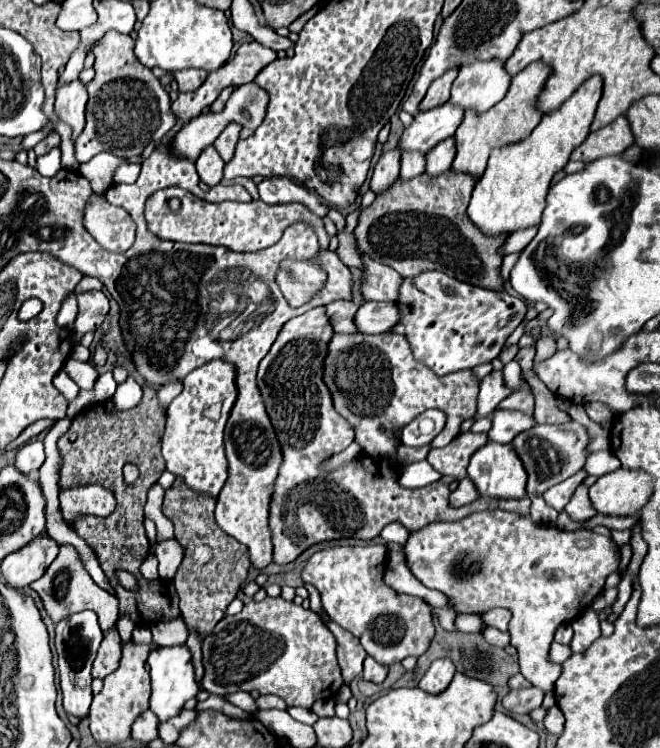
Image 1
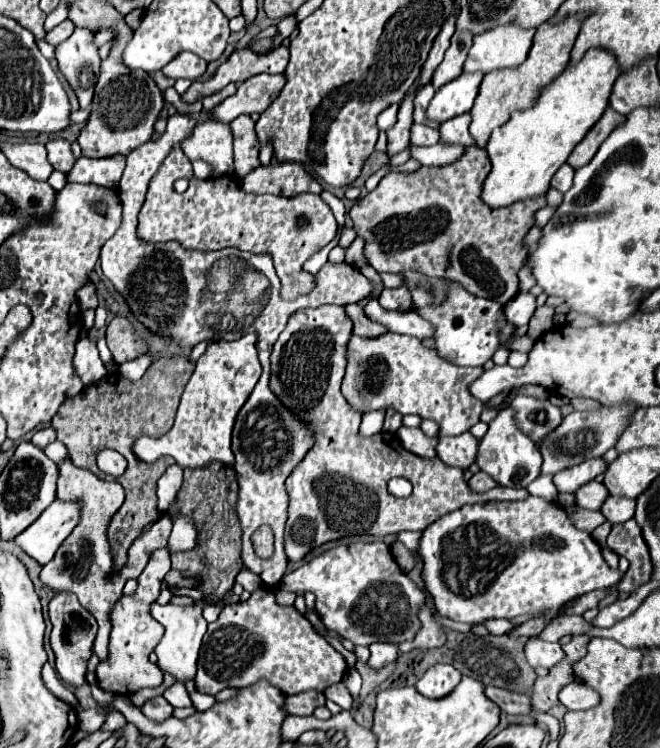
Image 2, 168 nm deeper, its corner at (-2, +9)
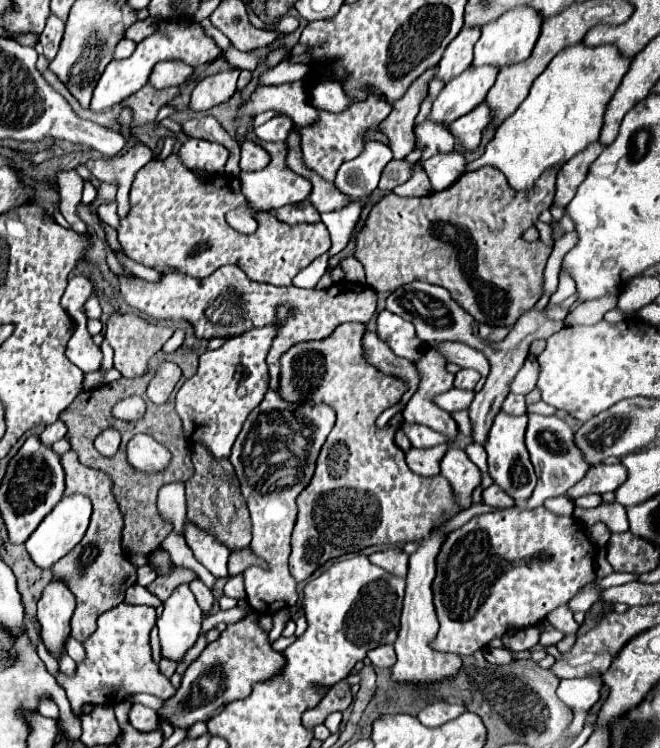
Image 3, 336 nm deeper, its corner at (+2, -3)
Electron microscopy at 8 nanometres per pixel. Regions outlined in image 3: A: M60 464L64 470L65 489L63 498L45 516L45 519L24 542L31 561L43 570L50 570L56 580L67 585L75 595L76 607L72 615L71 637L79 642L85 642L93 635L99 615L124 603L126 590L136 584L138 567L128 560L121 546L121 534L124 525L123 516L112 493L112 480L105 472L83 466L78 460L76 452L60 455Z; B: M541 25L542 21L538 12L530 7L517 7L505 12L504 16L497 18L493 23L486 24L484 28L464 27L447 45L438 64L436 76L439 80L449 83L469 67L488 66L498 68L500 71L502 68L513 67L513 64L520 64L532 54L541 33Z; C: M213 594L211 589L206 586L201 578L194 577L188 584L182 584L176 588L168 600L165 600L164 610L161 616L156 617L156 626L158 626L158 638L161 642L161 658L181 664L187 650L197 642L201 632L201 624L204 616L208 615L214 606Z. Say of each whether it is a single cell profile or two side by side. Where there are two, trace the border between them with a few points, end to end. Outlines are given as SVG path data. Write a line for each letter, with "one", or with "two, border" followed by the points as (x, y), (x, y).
A: two, border (64, 497), (74, 493), (85, 495), (91, 502), (91, 513), (80, 540), (50, 569)
B: two, border (480, 28), (478, 39), (473, 47), (470, 66)
C: two, border (188, 584), (196, 603), (205, 615)

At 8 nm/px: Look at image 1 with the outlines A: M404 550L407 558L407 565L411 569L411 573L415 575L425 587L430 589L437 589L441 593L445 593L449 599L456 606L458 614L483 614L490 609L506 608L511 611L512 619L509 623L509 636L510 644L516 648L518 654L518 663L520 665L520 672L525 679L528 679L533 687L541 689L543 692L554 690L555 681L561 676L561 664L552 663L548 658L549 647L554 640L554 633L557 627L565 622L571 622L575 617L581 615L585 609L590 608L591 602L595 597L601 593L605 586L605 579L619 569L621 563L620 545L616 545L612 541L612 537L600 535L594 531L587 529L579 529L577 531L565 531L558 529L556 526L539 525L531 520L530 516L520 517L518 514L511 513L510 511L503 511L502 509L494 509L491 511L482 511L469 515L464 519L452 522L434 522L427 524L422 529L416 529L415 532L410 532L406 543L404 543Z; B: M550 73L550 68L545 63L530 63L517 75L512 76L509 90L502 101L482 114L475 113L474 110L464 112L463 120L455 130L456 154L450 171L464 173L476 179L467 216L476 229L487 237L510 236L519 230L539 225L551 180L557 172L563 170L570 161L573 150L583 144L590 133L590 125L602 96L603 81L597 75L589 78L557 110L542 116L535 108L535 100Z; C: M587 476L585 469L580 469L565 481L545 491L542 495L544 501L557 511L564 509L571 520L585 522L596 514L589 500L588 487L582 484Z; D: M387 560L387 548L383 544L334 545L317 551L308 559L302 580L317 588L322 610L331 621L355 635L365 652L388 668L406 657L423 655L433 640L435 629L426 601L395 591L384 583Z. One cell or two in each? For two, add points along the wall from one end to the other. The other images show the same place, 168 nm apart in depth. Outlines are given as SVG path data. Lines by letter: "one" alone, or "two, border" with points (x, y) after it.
A: one
B: two, border (542, 116), (523, 140), (495, 148), (489, 154), (484, 170), (478, 180)
C: two, border (581, 484), (574, 490), (564, 508)
D: one

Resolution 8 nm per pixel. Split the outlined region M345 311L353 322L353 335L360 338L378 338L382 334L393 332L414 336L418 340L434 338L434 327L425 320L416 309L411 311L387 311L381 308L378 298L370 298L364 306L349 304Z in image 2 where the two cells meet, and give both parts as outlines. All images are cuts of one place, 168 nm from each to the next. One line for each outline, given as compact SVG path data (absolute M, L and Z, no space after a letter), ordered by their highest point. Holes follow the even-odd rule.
M370 298L365 304L365 313L372 322L378 322L389 332L414 336L418 340L434 338L434 327L429 320L425 320L416 309L411 311L387 311L381 308L378 298Z
M349 304L345 306L345 311L353 322L353 335L355 336L372 339L389 332L386 326L378 322L372 322L361 304Z

